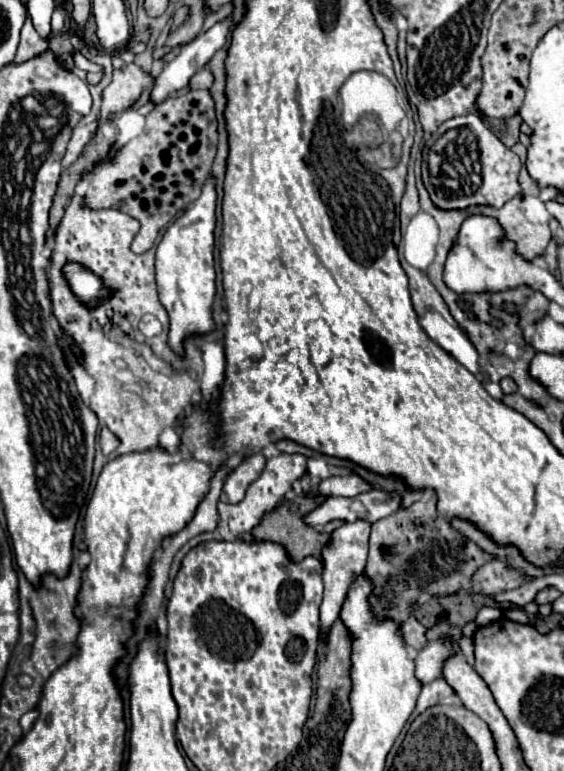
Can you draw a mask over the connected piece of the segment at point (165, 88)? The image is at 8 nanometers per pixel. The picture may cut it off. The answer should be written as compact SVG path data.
M228 19L218 21L212 29L198 35L192 43L184 45L180 55L176 59L172 59L162 69L162 73L156 77L154 87L152 87L152 101L160 103L170 93L174 93L178 89L186 89L190 77L198 71L198 67L202 69L212 59L212 55L226 45L228 29L230 29Z

